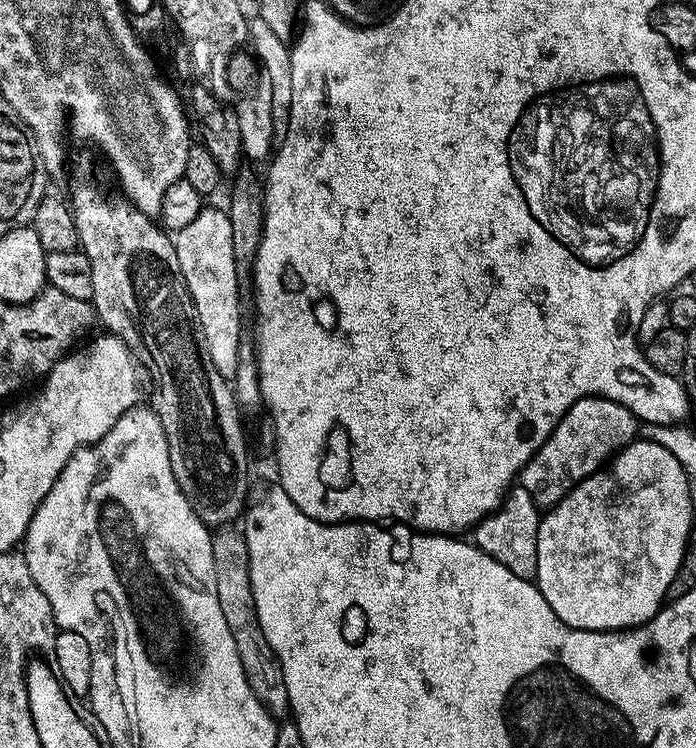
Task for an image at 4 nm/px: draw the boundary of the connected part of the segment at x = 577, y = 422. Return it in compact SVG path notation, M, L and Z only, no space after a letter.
M588 396L579 400L556 423L548 441L538 449L520 473L519 483L528 491L537 508L553 508L571 488L578 486L587 476L601 471L620 449L631 444L637 436L638 421L626 406L602 396Z

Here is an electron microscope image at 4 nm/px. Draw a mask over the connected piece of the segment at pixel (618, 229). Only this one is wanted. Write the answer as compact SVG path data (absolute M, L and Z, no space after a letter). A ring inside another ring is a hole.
M604 72L604 76L564 80L564 84L552 84L552 88L536 92L536 96L532 96L532 100L516 112L516 120L512 120L512 128L508 128L508 136L504 136L504 164L508 164L508 176L512 176L516 192L520 192L524 212L532 216L532 224L536 224L536 228L540 228L540 232L556 244L556 248L564 248L564 252L576 260L576 268L588 268L588 272L608 272L608 268L616 268L620 260L628 260L628 256L644 244L644 236L648 236L652 212L656 212L656 204L660 204L660 180L664 180L664 140L660 140L660 124L656 124L656 116L652 116L652 108L648 108L648 96L644 96L640 80L636 80L632 72Z

